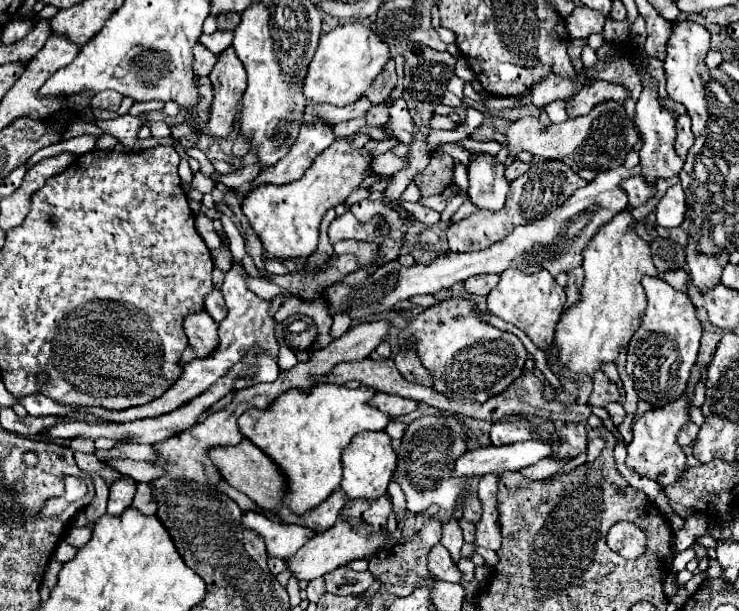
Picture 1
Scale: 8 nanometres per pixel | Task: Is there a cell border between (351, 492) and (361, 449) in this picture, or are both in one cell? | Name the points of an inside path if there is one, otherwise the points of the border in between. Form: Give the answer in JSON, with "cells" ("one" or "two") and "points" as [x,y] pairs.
{"cells":"one","points":[[362,484]]}

